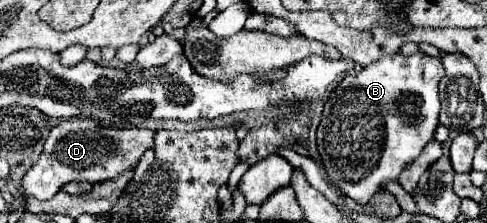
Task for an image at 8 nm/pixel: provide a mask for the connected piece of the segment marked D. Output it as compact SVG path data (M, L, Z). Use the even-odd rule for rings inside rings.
M65 120L59 126L51 128L45 148L27 174L21 180L23 196L33 196L37 200L51 200L63 184L71 180L85 180L89 184L111 180L123 174L129 168L135 168L141 154L153 146L153 130L117 130L117 128L101 128L93 124L93 120Z

